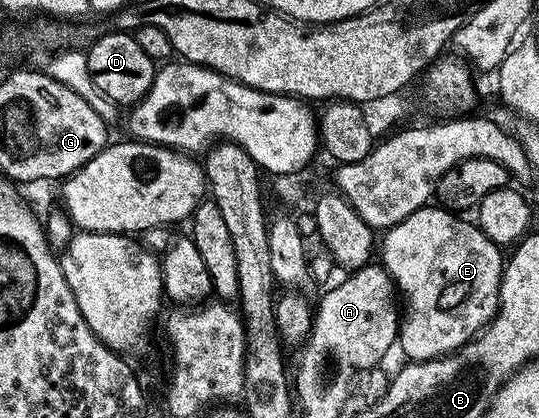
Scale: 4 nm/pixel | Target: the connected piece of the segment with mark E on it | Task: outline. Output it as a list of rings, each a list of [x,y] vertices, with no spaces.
[[[426,204],[384,231],[385,243],[379,246],[380,261],[392,276],[396,289],[405,293],[403,317],[399,322],[399,350],[401,346],[406,359],[414,362],[426,362],[429,358],[453,353],[477,337],[497,313],[503,273],[502,251],[481,231],[480,226],[472,221],[464,222],[461,218],[464,217],[440,205]]]

